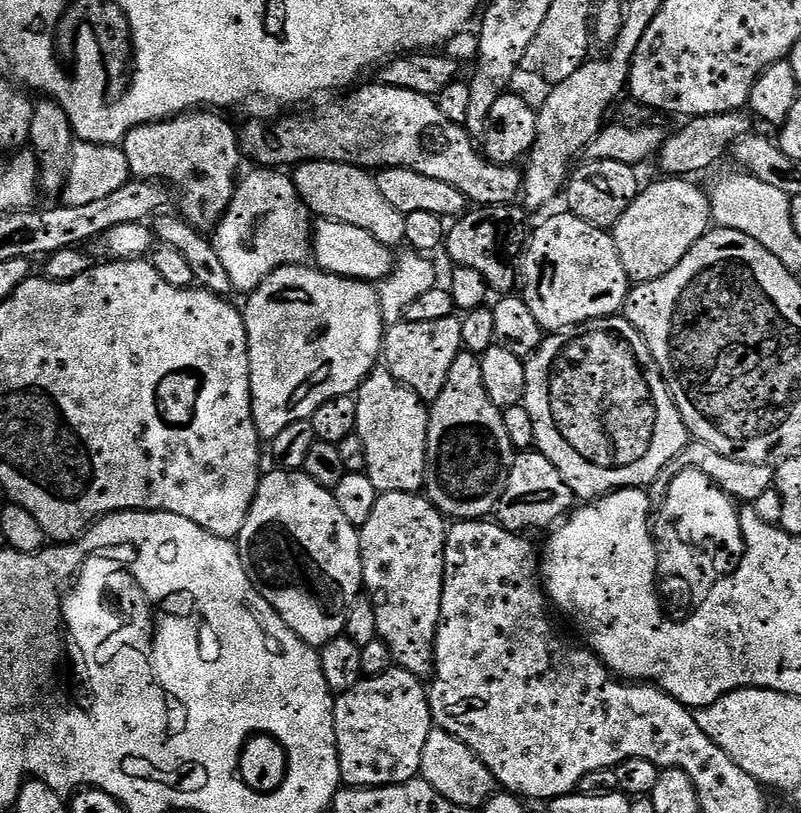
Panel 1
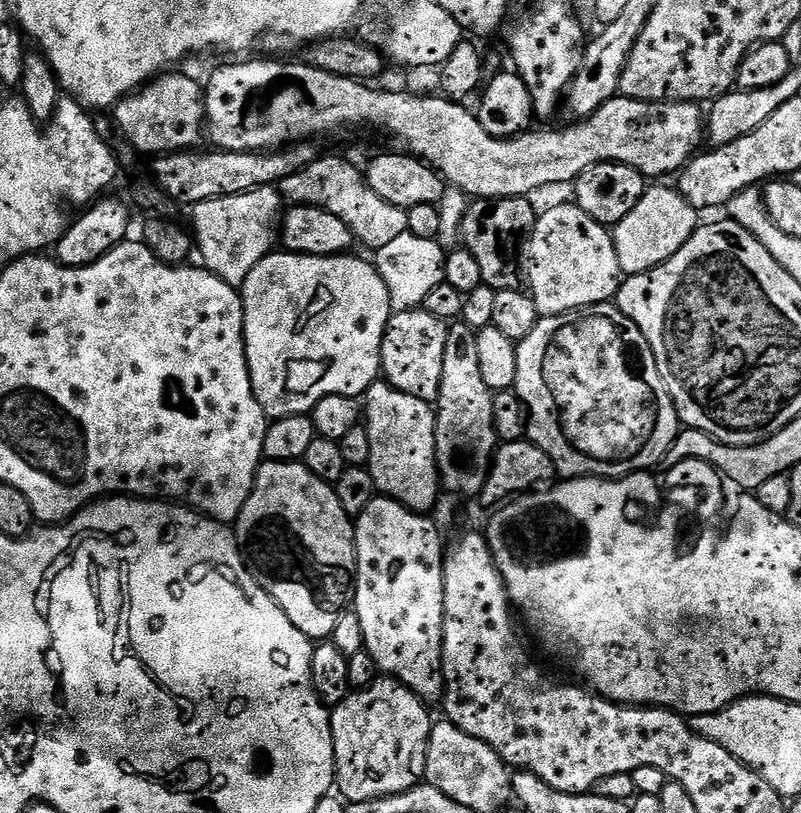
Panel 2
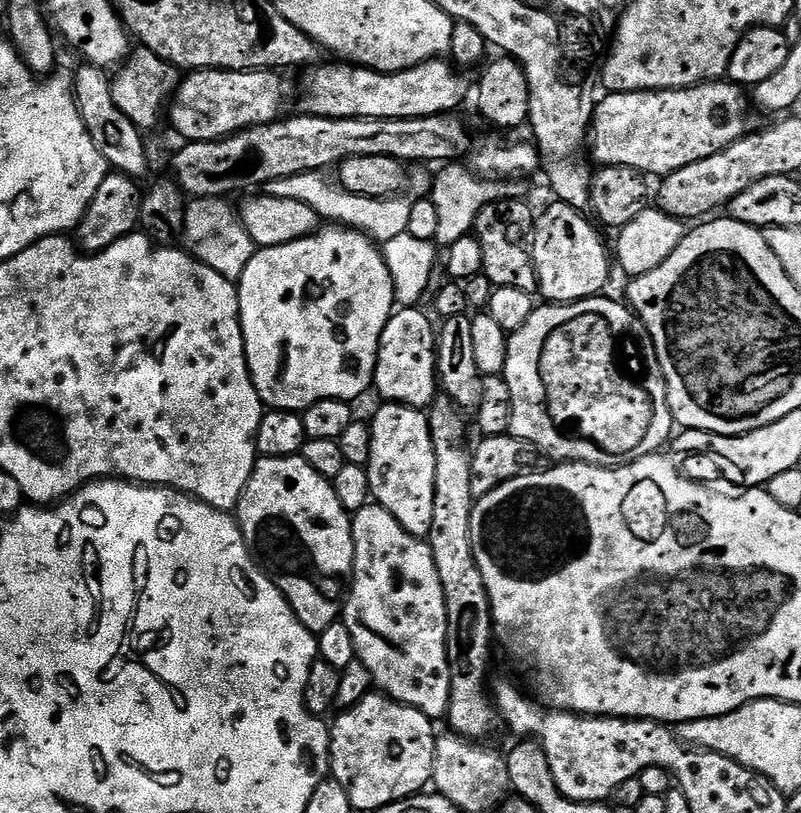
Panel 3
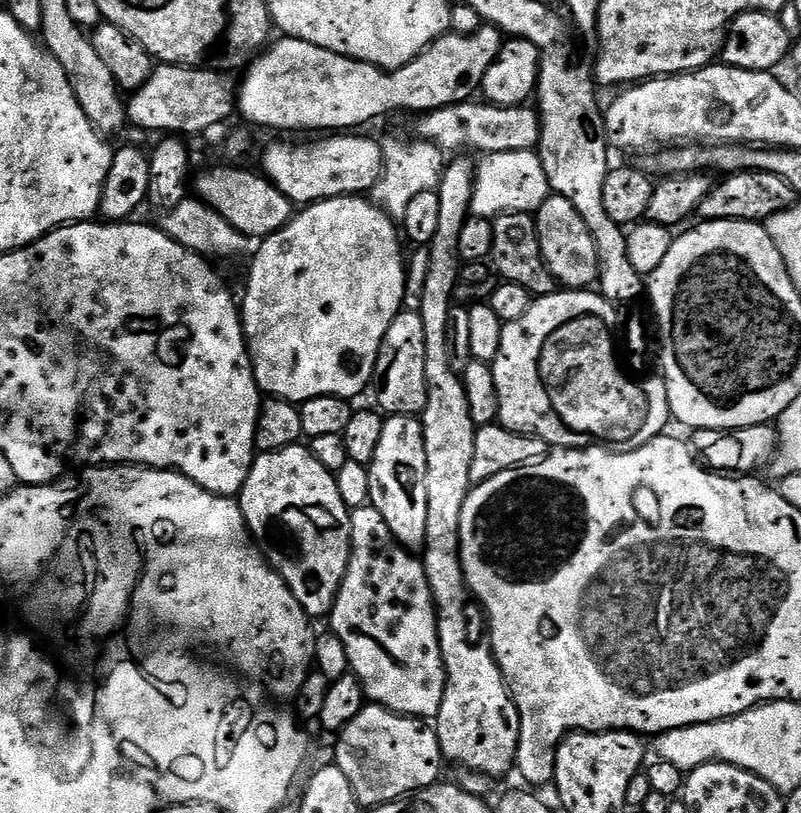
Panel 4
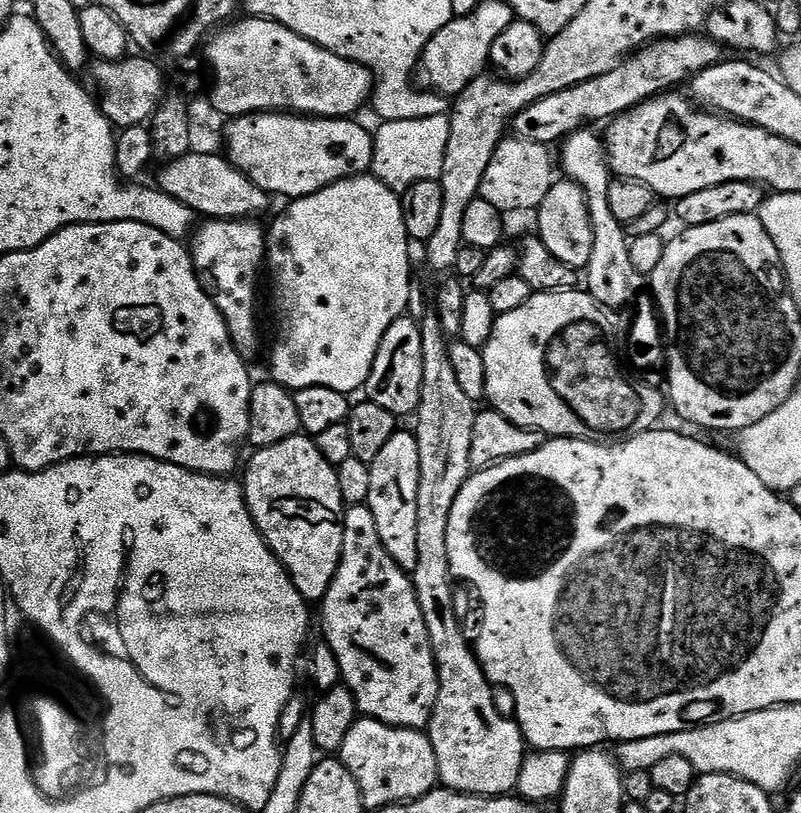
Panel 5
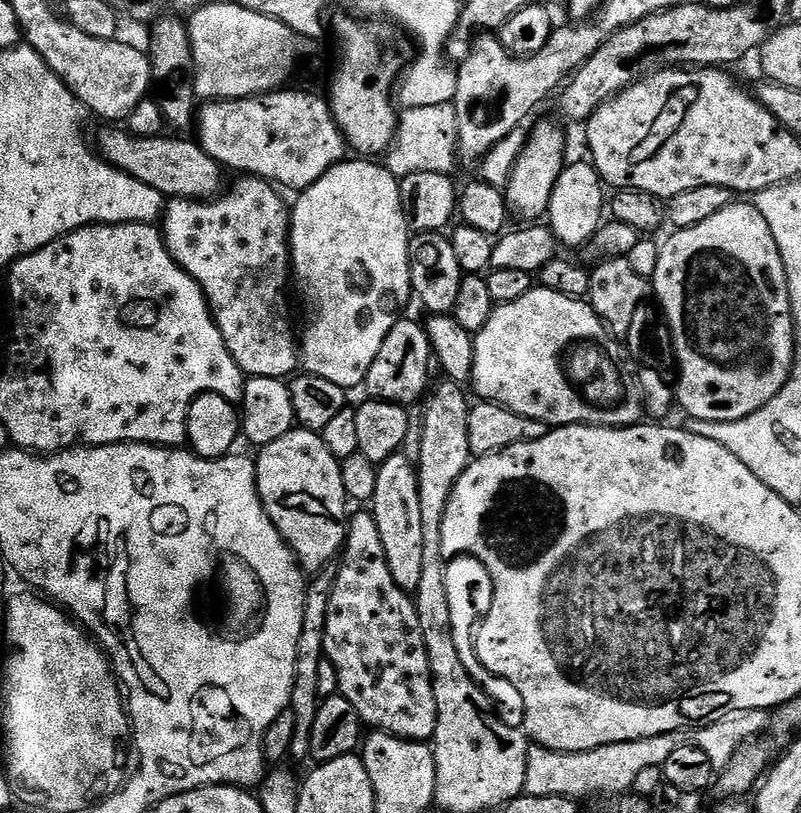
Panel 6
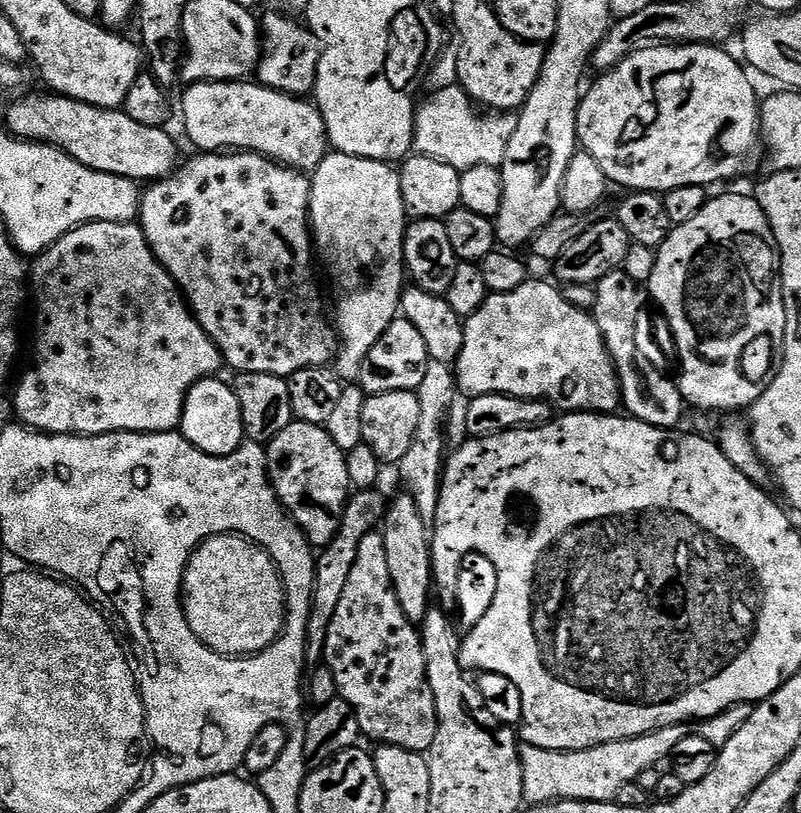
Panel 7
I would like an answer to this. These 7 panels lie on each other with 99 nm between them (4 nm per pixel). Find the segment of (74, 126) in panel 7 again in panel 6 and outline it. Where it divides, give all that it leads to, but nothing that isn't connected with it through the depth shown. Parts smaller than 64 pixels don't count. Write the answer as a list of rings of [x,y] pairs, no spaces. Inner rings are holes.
[[[108,126],[104,133],[100,136],[100,148],[98,152],[103,159],[115,166],[119,172],[130,174],[134,178],[138,178],[138,182],[146,182],[146,186],[154,186],[154,190],[158,190],[165,198],[175,198],[178,200],[207,200],[215,197],[221,191],[220,188],[220,172],[222,173],[222,165],[214,158],[210,158],[210,154],[206,154],[199,143],[192,144],[188,138],[176,138],[180,140],[164,140],[163,135],[151,136],[150,138],[140,138],[132,135],[127,130],[121,130],[119,127]]]

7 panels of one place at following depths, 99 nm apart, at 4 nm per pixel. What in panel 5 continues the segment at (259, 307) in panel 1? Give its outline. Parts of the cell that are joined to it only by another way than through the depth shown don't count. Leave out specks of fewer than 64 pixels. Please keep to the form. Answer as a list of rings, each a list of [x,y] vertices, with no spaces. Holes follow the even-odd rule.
[[[371,174],[351,176],[349,180],[339,180],[337,184],[326,186],[312,196],[303,196],[301,200],[291,201],[288,209],[277,218],[266,232],[266,268],[272,271],[272,284],[276,287],[276,300],[280,304],[292,304],[284,312],[284,329],[276,340],[276,349],[272,352],[272,376],[275,383],[283,388],[295,390],[310,386],[326,386],[330,390],[338,390],[345,394],[360,392],[368,380],[370,370],[374,366],[374,358],[378,354],[378,346],[382,342],[382,334],[390,330],[390,326],[399,316],[409,311],[408,299],[412,296],[412,260],[408,257],[410,239],[406,230],[406,222],[402,218],[401,197],[391,192],[382,181]]]

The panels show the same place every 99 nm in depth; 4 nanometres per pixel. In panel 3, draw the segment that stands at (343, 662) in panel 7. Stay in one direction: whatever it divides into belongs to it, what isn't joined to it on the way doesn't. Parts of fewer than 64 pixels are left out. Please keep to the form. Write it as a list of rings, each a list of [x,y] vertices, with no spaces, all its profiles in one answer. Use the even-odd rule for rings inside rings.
[[[370,502],[352,516],[354,538],[354,566],[352,579],[346,592],[342,619],[350,638],[354,638],[356,658],[370,672],[373,685],[383,695],[399,704],[410,706],[433,722],[443,721],[450,706],[452,665],[448,662],[448,611],[434,566],[434,554],[427,539],[410,534],[380,504]]]

